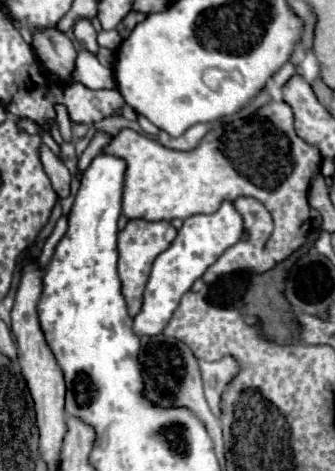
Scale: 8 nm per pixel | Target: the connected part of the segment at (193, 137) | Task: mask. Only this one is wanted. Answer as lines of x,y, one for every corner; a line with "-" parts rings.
198,123
198,125
190,127
190,129
188,129
184,135
180,135
180,137
170,137
168,133
160,131
158,141
160,141
164,147
170,147
170,149
190,151
190,149
194,149
194,147
200,143
200,139
202,139
206,133
208,133
208,125

